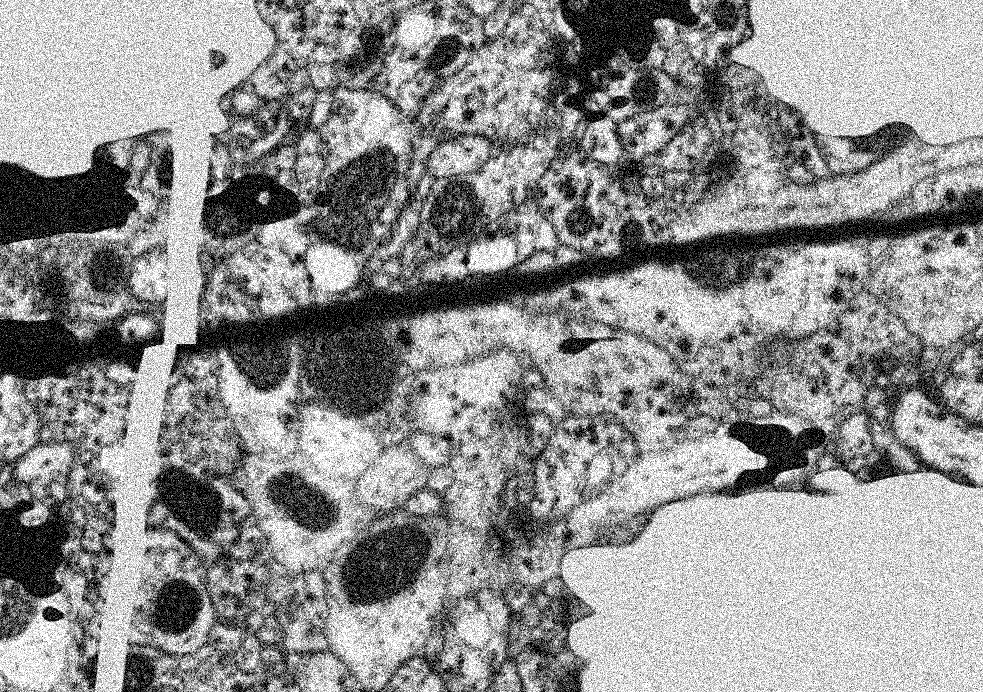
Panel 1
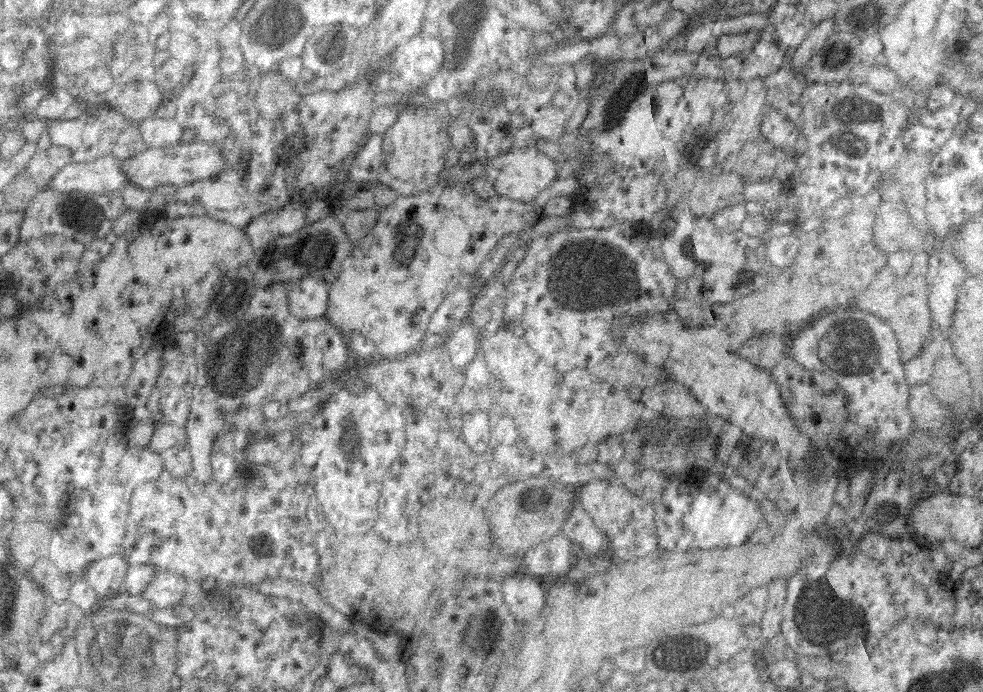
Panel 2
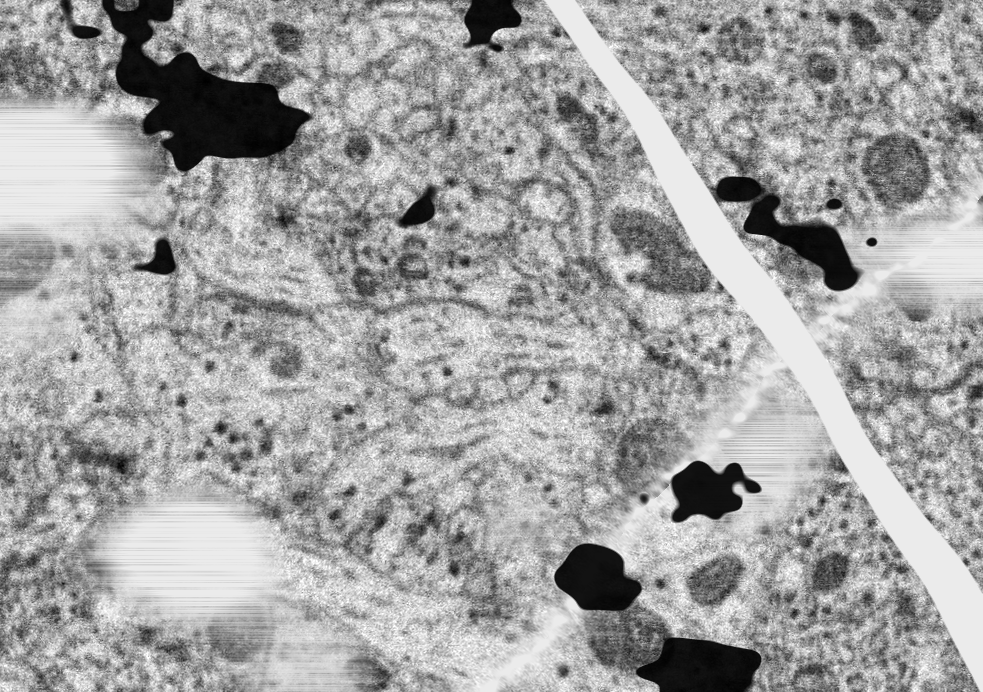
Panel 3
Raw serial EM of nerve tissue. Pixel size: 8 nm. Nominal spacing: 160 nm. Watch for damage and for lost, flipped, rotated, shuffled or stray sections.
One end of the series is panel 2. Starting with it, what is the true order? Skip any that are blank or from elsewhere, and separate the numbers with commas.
2, 3, 1

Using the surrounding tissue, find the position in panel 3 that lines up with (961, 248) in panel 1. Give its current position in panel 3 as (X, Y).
(33, 344)

